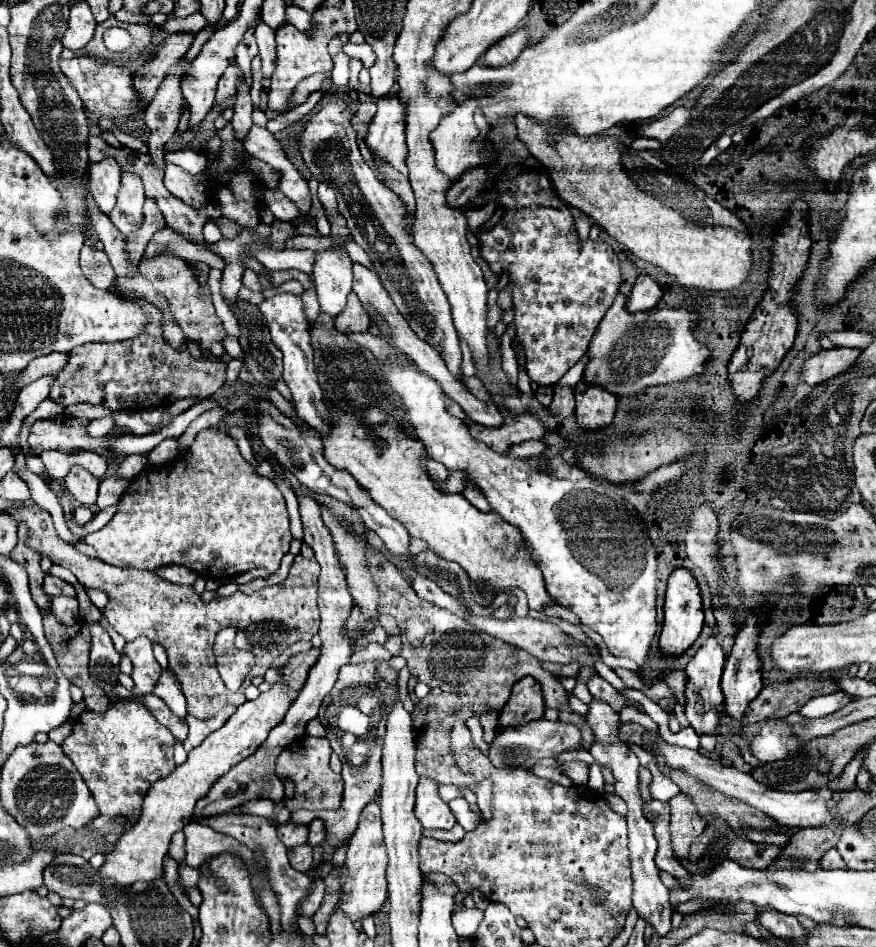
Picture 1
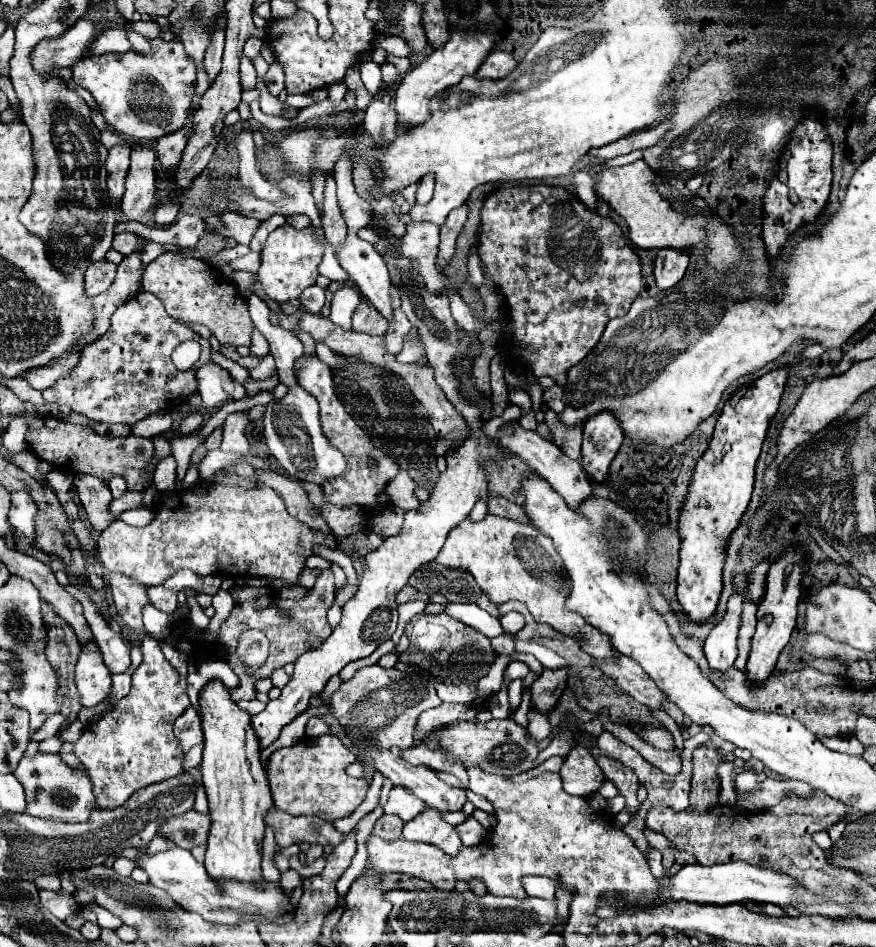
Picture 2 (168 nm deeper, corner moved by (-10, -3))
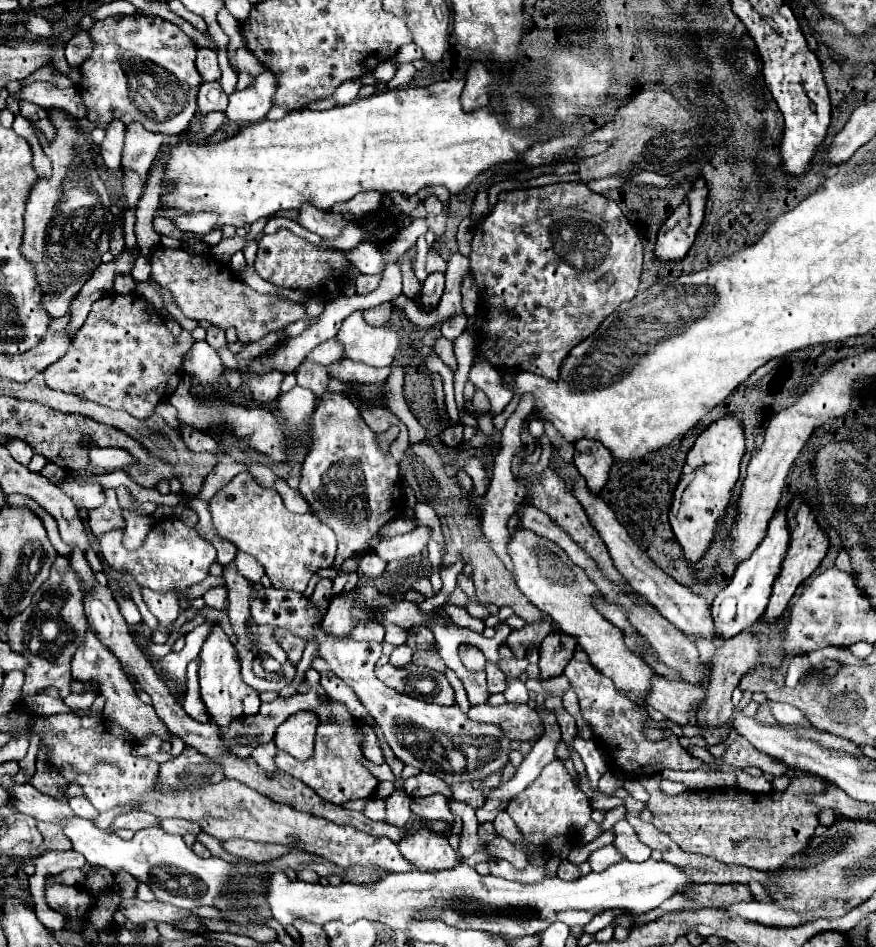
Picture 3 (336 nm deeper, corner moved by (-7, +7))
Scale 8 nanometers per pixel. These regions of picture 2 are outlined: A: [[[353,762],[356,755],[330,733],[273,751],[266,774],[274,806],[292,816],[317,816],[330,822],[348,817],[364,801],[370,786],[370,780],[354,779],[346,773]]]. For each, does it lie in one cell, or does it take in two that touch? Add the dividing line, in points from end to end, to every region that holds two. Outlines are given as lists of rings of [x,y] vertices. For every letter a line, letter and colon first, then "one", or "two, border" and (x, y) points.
A: one

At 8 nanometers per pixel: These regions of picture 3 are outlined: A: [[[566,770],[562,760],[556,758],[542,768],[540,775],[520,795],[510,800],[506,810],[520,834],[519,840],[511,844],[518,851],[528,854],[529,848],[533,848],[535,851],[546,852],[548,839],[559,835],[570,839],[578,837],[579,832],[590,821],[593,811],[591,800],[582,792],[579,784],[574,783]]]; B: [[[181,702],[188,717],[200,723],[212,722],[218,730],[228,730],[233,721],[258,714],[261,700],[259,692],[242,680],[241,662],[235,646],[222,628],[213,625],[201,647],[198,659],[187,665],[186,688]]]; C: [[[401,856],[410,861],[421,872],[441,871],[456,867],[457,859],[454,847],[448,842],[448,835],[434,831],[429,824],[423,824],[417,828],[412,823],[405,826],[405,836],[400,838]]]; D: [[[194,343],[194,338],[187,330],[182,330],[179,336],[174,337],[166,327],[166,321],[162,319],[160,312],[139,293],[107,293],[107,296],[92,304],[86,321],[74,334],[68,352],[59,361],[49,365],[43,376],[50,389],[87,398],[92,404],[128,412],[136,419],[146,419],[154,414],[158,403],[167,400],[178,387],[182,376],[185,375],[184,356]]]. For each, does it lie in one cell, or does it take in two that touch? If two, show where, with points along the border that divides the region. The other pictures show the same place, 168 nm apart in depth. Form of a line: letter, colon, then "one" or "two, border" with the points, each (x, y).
A: one
B: two, border (198, 659), (196, 672), (199, 697), (207, 712), (209, 721)
C: one
D: one

